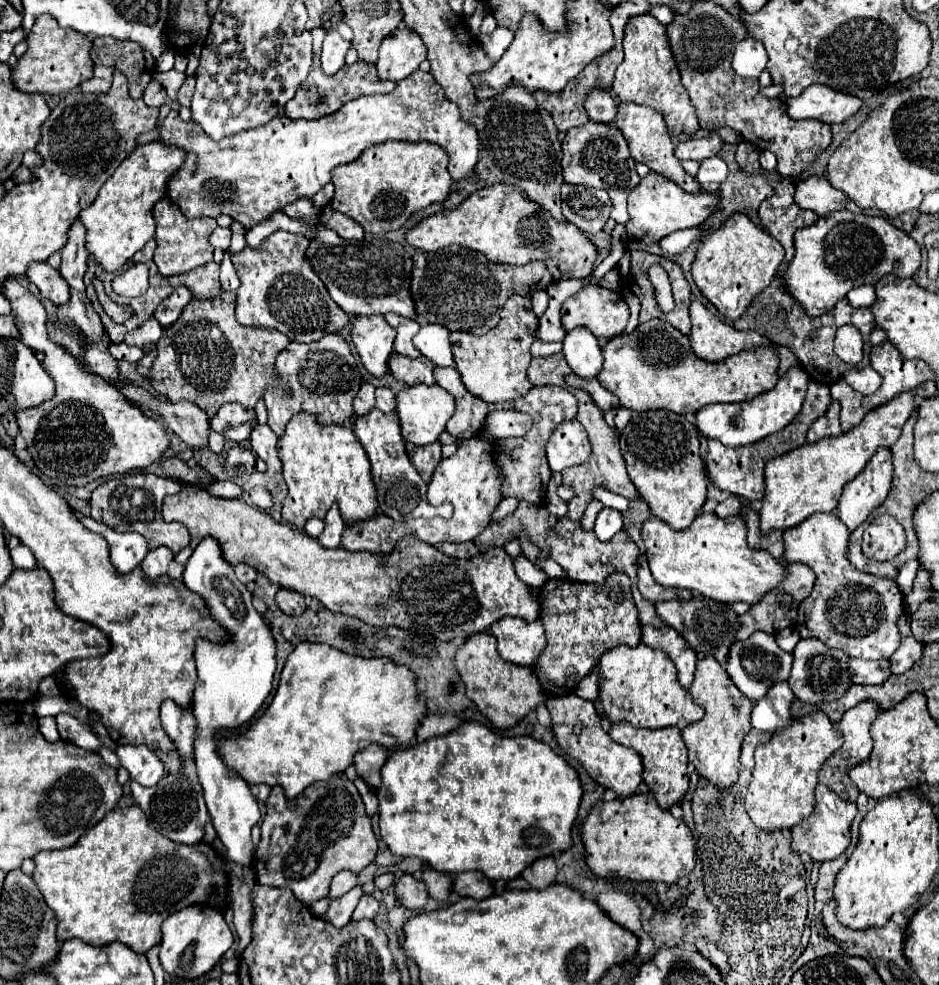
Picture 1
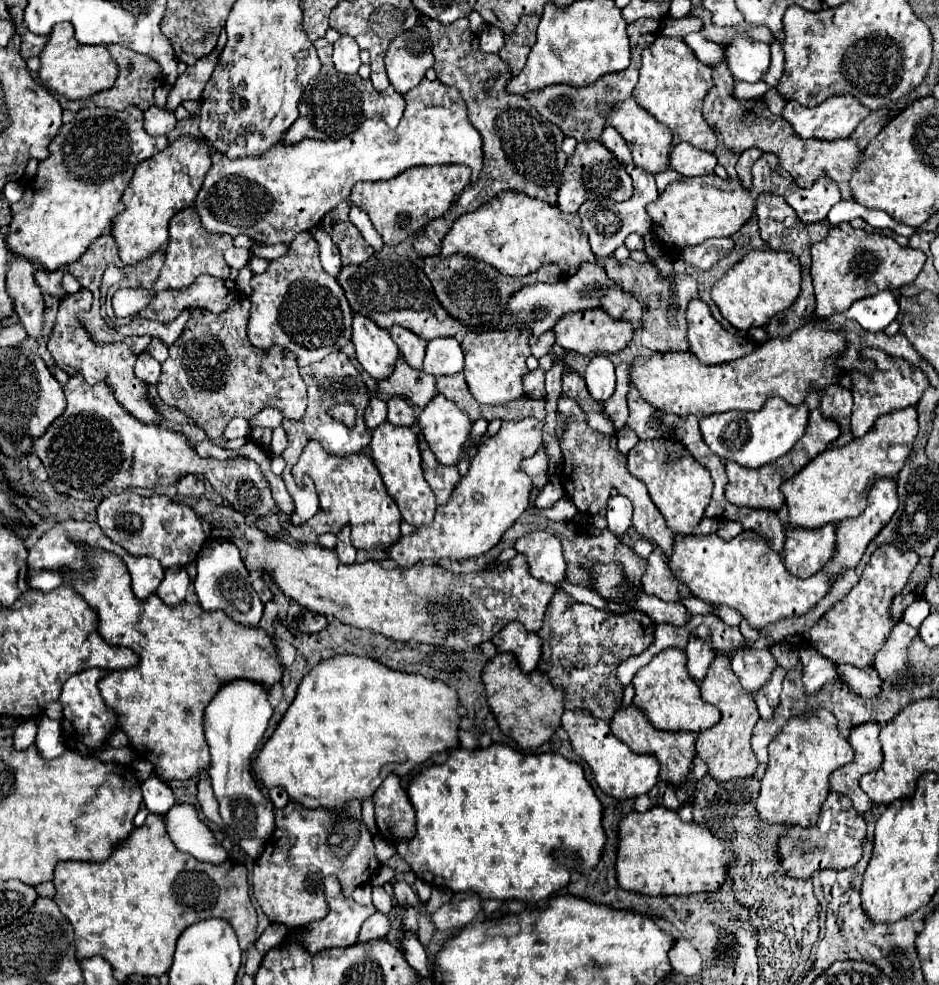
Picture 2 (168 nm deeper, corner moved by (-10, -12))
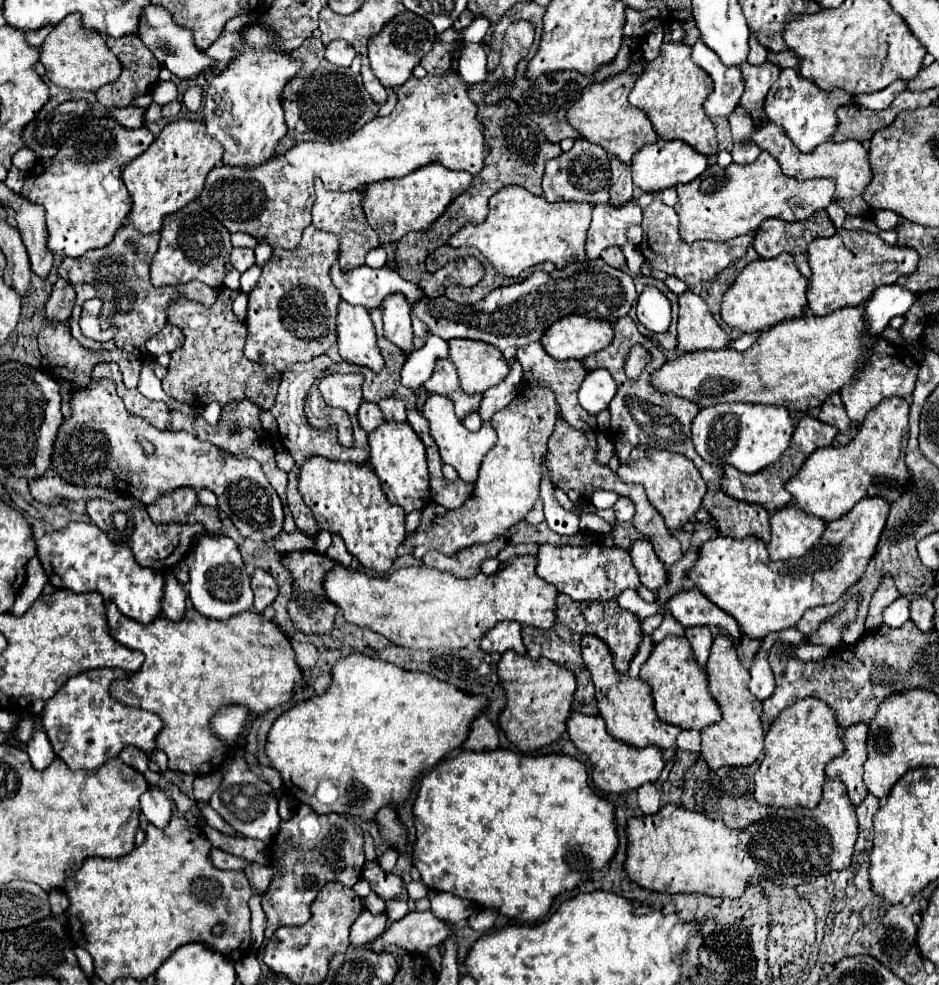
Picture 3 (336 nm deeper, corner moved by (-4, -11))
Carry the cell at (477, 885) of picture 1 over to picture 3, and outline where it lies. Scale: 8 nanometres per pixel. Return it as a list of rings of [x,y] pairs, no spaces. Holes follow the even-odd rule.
[[[412,911],[404,919],[392,923],[380,939],[372,941],[374,951],[384,951],[386,945],[396,943],[408,953],[424,953],[430,945],[440,945],[452,933],[452,925],[438,919],[432,911]]]

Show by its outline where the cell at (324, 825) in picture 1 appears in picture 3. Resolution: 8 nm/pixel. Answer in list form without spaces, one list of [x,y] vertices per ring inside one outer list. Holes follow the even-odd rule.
[[[300,805],[290,819],[282,819],[280,831],[274,837],[274,843],[270,843],[268,865],[274,869],[274,877],[262,897],[262,911],[266,913],[266,939],[270,939],[278,927],[302,925],[304,921],[308,921],[310,903],[316,899],[316,895],[328,881],[340,881],[346,887],[354,887],[354,883],[362,875],[364,865],[364,851],[360,851],[360,845],[364,845],[362,829],[352,821],[352,817],[340,813],[320,815],[322,823],[320,835],[314,841],[306,841],[300,835],[298,821],[308,813],[314,811],[308,805]]]

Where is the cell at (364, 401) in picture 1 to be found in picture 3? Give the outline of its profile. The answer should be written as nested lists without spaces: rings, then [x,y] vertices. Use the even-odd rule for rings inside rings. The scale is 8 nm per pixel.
[[[364,401],[364,403],[360,405],[360,409],[358,409],[358,421],[360,421],[360,427],[362,427],[366,433],[370,433],[370,431],[374,431],[378,425],[384,423],[384,417],[382,417],[382,411],[378,409],[376,403]]]

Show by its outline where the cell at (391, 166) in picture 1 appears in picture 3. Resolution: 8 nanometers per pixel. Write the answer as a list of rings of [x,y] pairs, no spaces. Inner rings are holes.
[[[440,163],[424,165],[414,173],[400,179],[386,179],[372,183],[364,189],[364,199],[360,201],[368,225],[378,233],[380,245],[396,243],[410,231],[424,231],[432,225],[442,213],[444,207],[470,187],[472,175],[464,171],[450,171]]]

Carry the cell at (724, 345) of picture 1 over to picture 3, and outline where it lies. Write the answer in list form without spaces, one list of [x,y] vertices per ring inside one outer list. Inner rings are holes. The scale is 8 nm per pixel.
[[[686,291],[678,299],[678,349],[684,353],[692,351],[718,351],[728,349],[732,339],[712,317],[706,301],[692,291]]]

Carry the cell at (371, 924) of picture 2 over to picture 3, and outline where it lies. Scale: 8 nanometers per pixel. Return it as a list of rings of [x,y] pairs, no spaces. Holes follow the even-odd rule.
[[[362,911],[362,915],[354,921],[352,929],[350,929],[350,943],[354,947],[364,947],[368,943],[372,943],[378,935],[382,935],[386,931],[388,925],[388,915],[372,915],[370,911]]]

